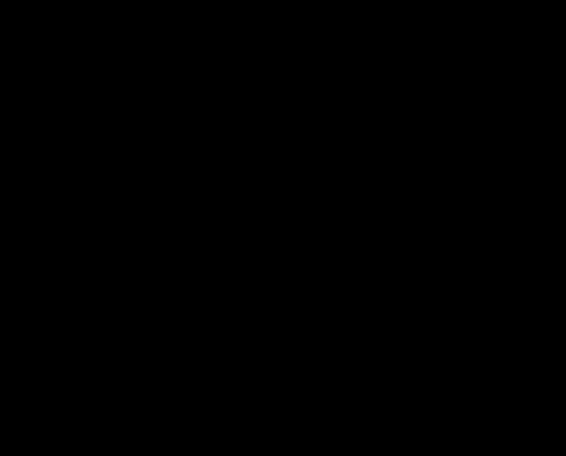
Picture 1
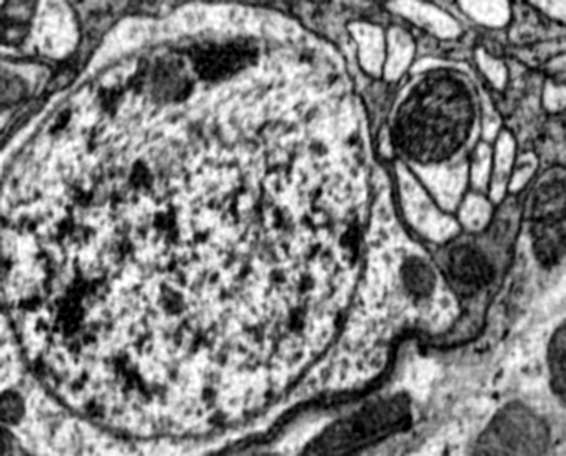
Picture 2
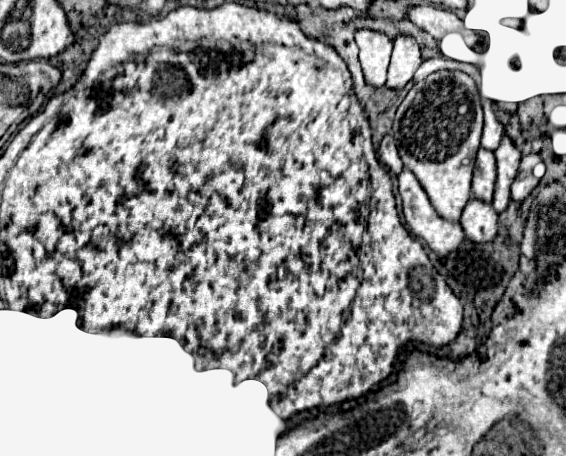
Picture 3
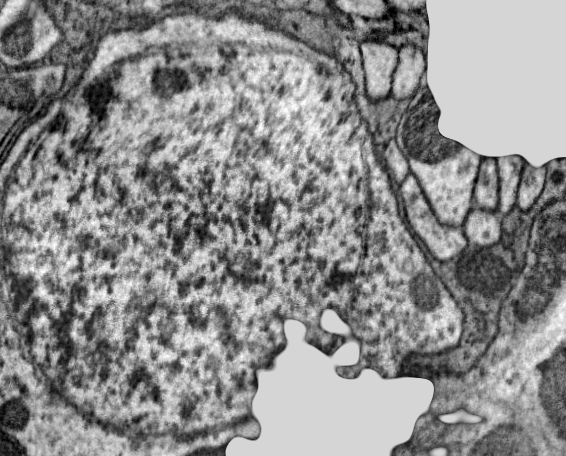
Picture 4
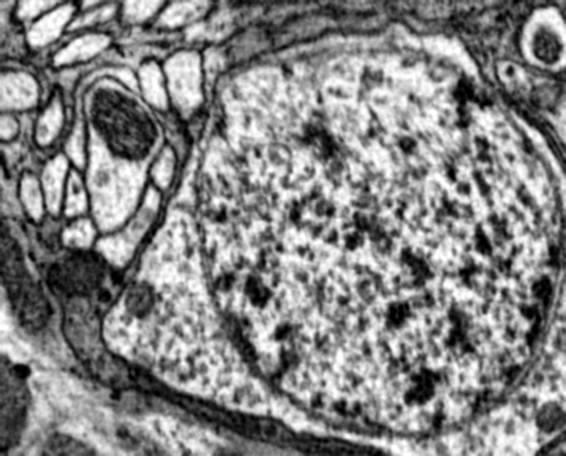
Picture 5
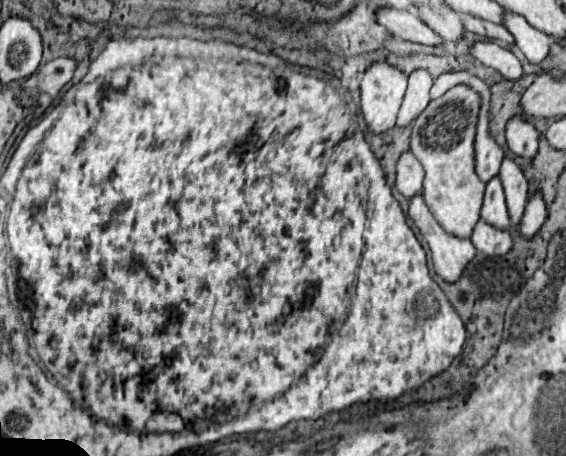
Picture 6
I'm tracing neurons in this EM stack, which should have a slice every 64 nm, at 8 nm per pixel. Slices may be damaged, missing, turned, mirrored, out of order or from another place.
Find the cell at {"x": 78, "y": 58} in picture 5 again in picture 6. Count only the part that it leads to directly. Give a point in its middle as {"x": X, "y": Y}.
{"x": 489, "y": 53}

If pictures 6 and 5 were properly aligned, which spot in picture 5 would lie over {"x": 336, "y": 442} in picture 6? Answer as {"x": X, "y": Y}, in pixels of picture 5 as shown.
{"x": 229, "y": 442}

